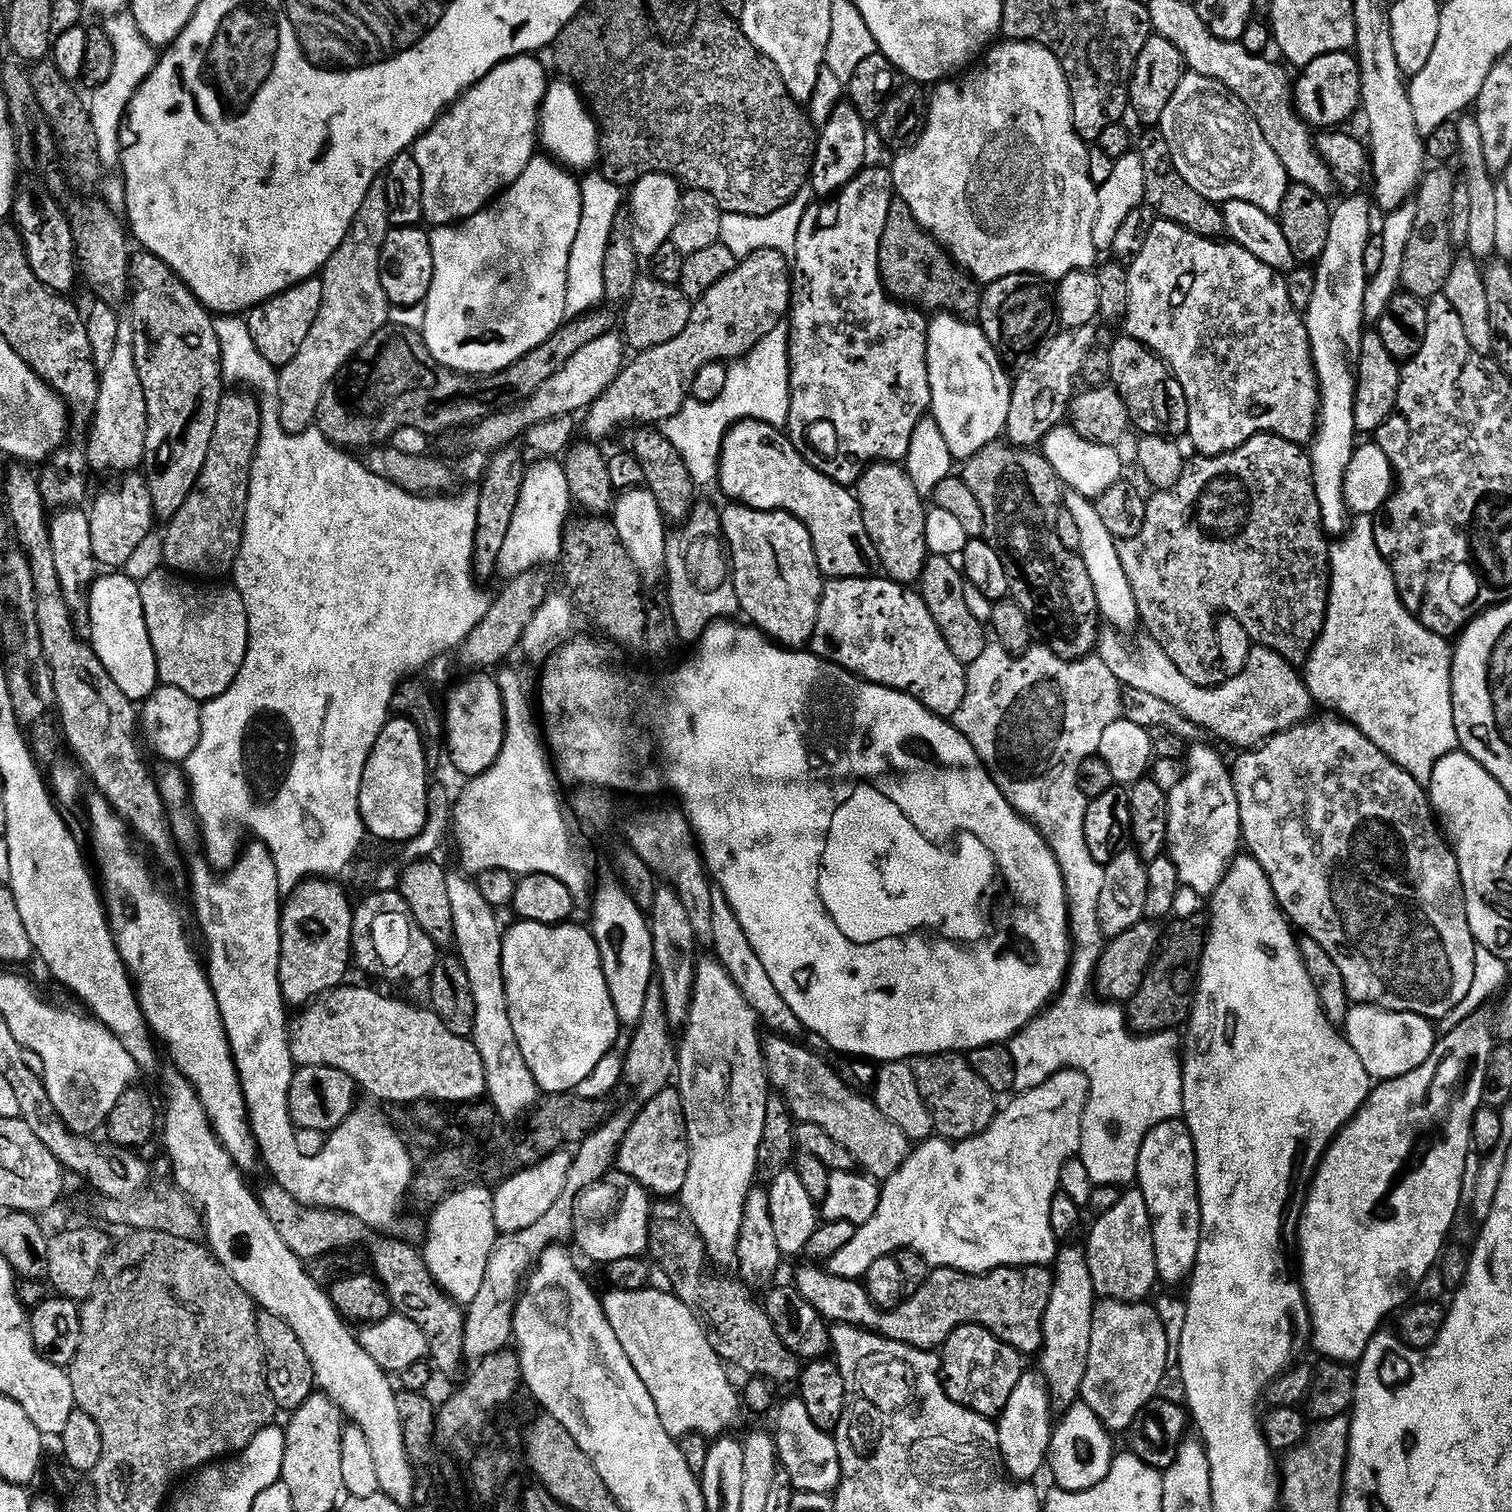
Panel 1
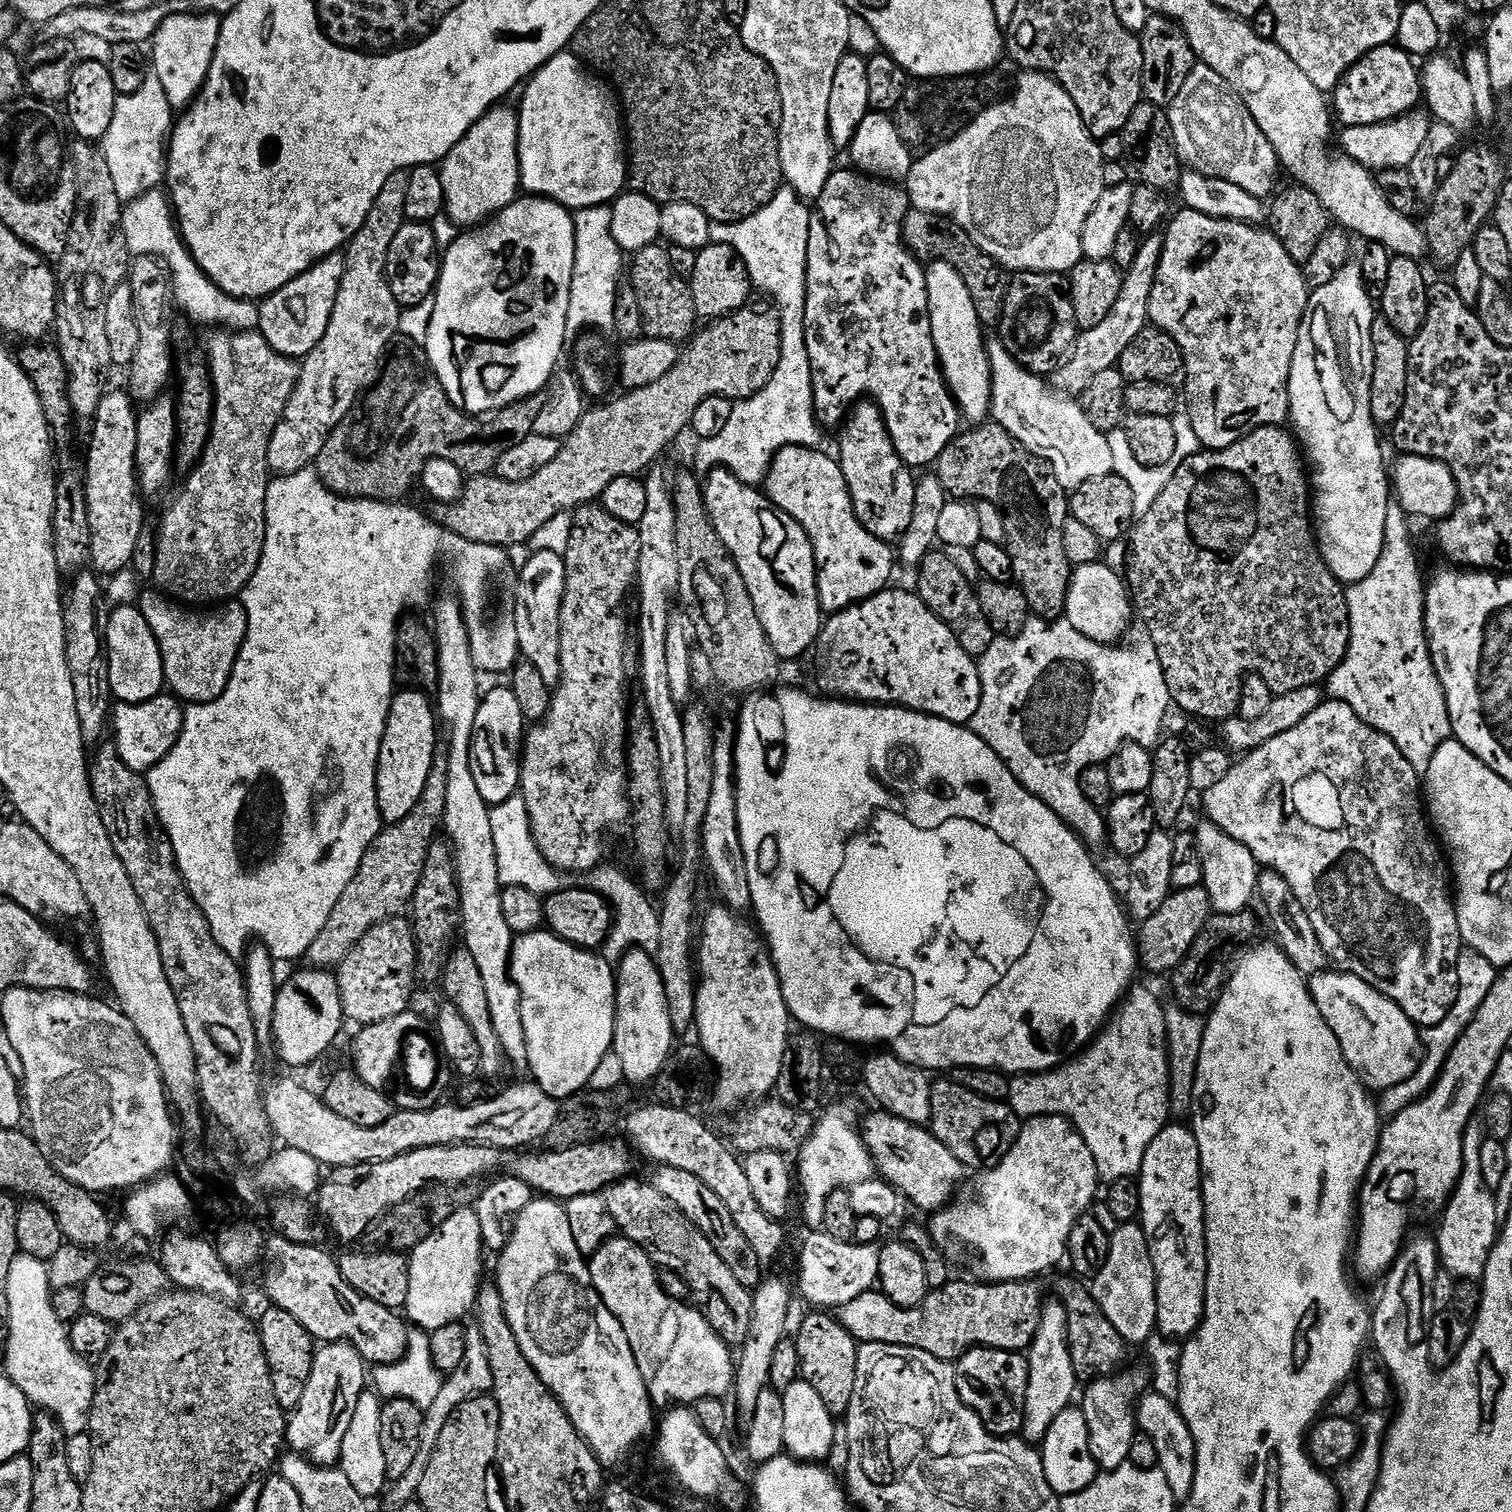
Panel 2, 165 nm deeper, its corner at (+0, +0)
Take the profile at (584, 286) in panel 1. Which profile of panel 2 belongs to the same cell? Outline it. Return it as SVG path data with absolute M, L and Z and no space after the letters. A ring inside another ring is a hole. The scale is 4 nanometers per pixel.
M599 206L596 208L582 208L575 213L574 219L576 221L576 249L574 250L574 272L572 274L572 281L570 282L570 302L568 303L568 313L566 314L566 326L569 333L580 334L585 330L612 330L614 329L614 306L616 305L616 293L618 291L618 283L616 279L620 276L620 259L622 253L618 242L614 242L614 234L612 233L612 210L608 206Z

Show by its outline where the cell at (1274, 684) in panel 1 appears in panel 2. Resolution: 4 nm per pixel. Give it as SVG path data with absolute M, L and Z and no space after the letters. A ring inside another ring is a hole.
M1104 562L1095 564L1075 565L1072 580L1068 583L1068 593L1064 603L1063 619L1068 621L1078 634L1086 634L1099 644L1116 644L1124 636L1132 616L1134 620L1134 605L1130 599L1126 580L1112 568L1107 568Z

